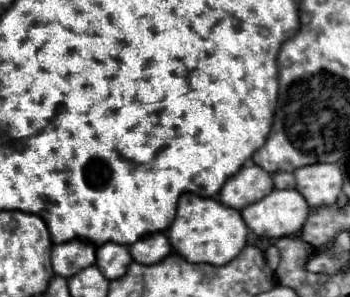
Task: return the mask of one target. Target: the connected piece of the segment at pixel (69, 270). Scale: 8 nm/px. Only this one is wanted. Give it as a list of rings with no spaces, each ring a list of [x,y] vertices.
[[[79,239],[61,243],[61,245],[53,245],[51,263],[53,263],[55,275],[61,275],[67,279],[79,273],[83,267],[95,265],[95,247]]]

